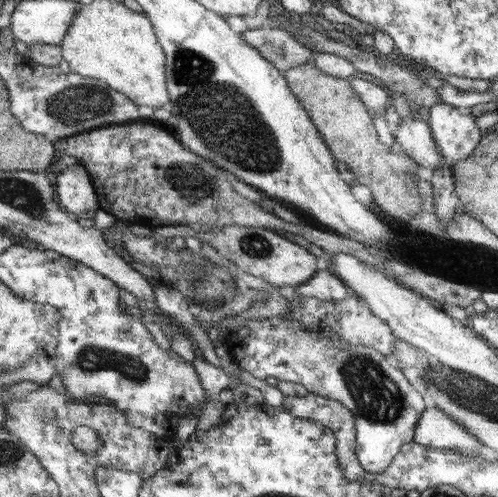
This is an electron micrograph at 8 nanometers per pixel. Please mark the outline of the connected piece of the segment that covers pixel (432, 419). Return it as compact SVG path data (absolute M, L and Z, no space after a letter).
M439 407L422 414L414 442L430 448L457 450L465 456L480 456L481 443L462 424L455 422Z

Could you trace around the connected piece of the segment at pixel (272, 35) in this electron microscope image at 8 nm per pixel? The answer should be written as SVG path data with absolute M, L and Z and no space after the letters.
M264 25L246 30L243 38L283 73L313 60L315 52L301 44L289 31Z

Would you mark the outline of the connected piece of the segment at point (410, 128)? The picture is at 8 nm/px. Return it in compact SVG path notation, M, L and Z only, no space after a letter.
M416 115L412 121L403 121L396 130L396 142L420 166L435 170L444 161L435 142L431 125Z

